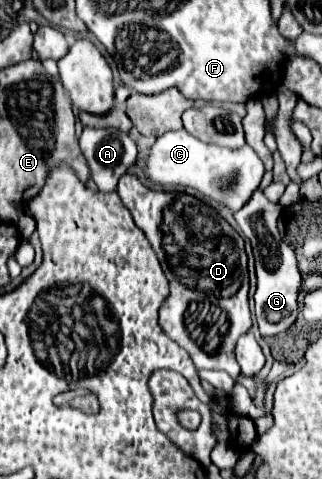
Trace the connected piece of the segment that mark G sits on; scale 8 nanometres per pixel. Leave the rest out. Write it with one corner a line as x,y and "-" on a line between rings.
256,189
250,201
238,213
234,213
234,219
238,223
238,233
250,241
254,253
256,279
258,279
254,301
256,301
256,321
262,337
278,335
286,331
294,323
298,313
298,291
300,291
302,275
296,267
296,255
292,247
282,239
278,231
280,211
282,211
280,205
270,203
264,197
264,193

